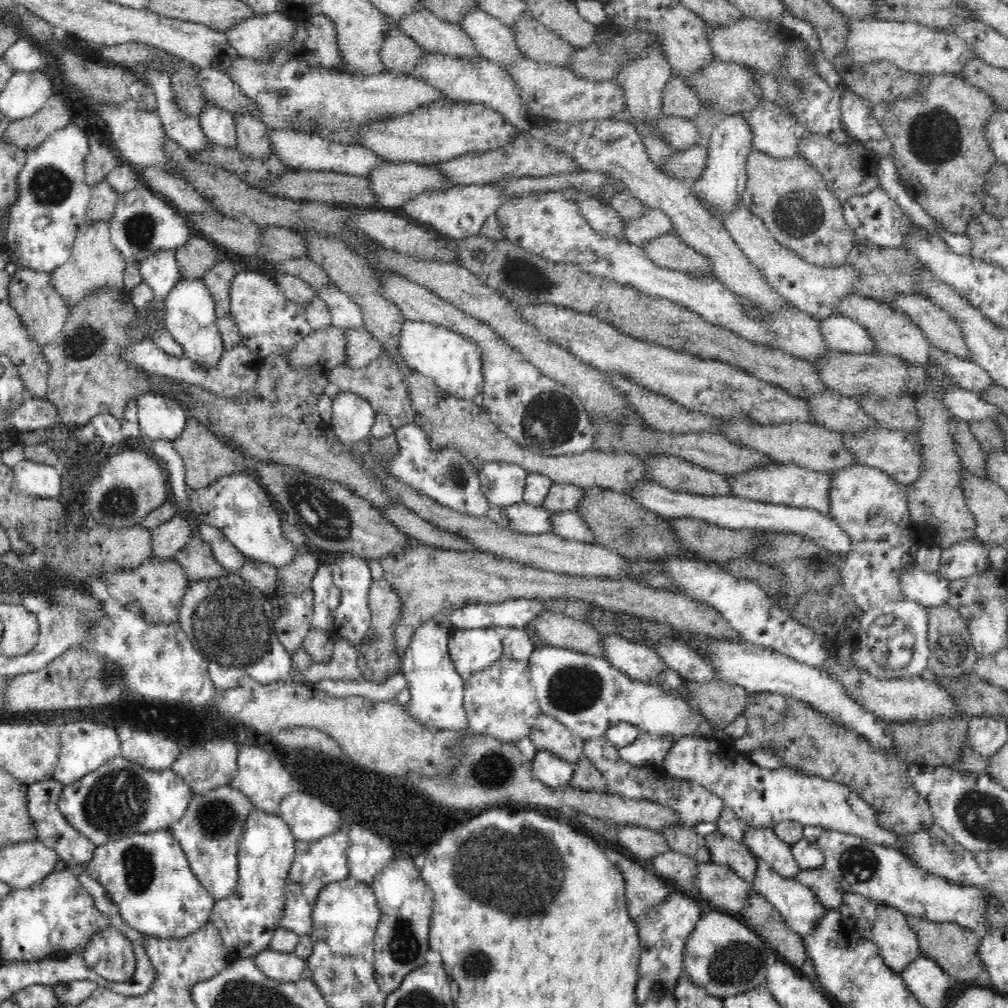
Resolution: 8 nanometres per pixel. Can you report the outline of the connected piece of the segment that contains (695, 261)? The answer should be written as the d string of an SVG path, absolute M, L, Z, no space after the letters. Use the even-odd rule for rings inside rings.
M676 232L650 240L644 250L645 255L660 268L697 275L713 272L712 261L680 240Z

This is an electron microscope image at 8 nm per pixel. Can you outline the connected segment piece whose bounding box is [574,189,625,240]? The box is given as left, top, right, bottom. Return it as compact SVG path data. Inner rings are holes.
M583 191L574 192L574 202L580 207L582 216L588 221L590 228L593 228L600 236L615 236L625 238L624 221L620 215L609 205L600 204L598 198L588 198Z

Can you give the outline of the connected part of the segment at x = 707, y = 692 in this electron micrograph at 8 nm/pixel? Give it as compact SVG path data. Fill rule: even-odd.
M726 681L694 682L690 693L698 703L699 710L715 728L725 730L748 706L749 693L744 687L731 685Z

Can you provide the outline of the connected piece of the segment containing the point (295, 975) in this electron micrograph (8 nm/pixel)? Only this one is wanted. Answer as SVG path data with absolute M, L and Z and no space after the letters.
M268 948L254 958L256 966L272 980L296 982L307 971L306 960L300 959L293 951L279 952Z

